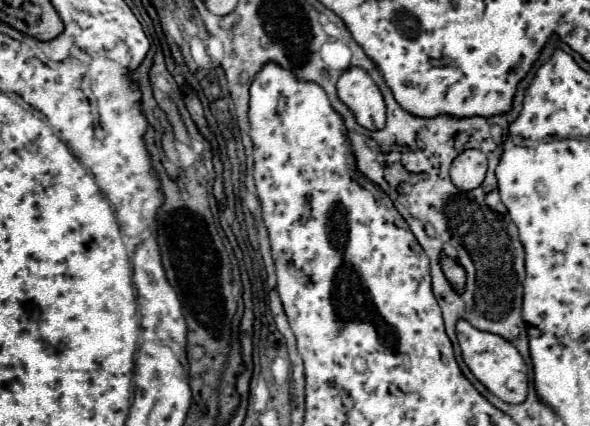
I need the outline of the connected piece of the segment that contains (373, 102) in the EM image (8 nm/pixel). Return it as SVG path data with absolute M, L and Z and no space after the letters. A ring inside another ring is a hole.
M348 67L338 79L338 97L356 113L356 121L366 129L382 129L386 105L380 89L360 67Z

